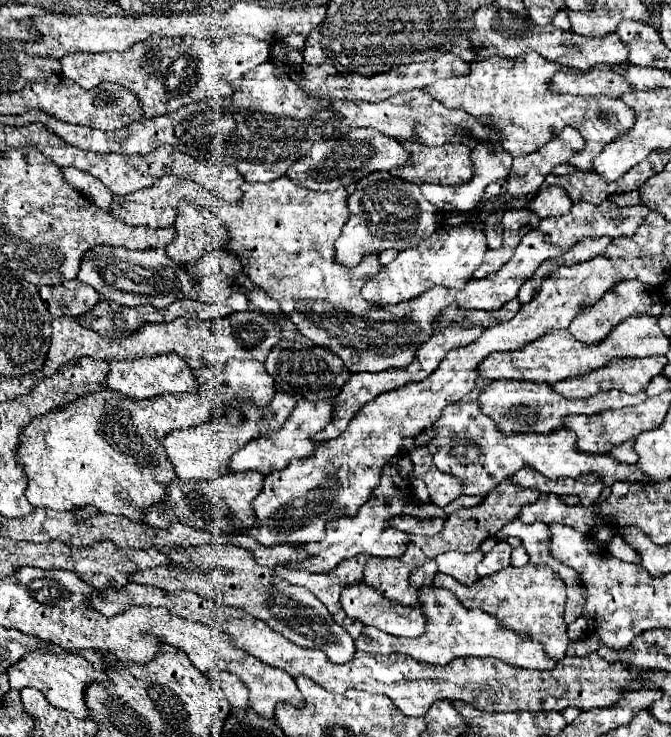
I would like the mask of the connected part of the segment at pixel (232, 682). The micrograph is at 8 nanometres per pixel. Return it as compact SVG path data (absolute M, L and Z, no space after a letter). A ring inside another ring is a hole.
M211 672L211 674L207 674L207 678L209 678L209 682L221 686L221 692L225 694L225 698L229 700L229 704L233 708L247 708L249 706L245 684L237 676L233 676L229 672Z

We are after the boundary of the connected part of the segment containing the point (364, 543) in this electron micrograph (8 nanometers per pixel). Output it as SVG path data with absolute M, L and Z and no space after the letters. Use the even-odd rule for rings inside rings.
M407 496L403 500L399 500L399 498L373 498L365 506L361 506L353 518L345 516L345 518L329 520L327 522L327 536L323 542L309 542L309 544L297 546L299 550L305 550L309 554L307 560L289 562L289 564L281 564L281 566L285 566L287 570L309 570L315 574L325 574L325 572L335 570L339 566L339 562L353 558L357 554L375 554L379 558L401 556L405 552L405 542L409 540L409 536L405 532L389 526L389 518L393 518L393 514L413 514L417 518L445 518L443 508L437 508L431 502L423 504L415 496Z

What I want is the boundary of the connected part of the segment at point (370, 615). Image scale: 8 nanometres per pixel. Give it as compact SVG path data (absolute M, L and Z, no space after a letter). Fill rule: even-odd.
M365 582L353 586L353 590L345 590L345 594L341 594L341 604L349 618L359 620L365 626L375 626L387 634L413 638L425 632L425 616L419 606L405 610L405 606L397 606L387 598L381 598L375 590L369 590Z

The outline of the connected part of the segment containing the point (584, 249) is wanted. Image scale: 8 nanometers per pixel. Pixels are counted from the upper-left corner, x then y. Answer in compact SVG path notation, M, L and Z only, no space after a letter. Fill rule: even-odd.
M599 236L599 238L589 238L589 240L585 238L585 240L581 240L579 244L575 244L573 248L567 250L565 256L563 256L563 260L569 262L569 264L591 260L591 258L599 256L609 244L611 244L609 236Z

